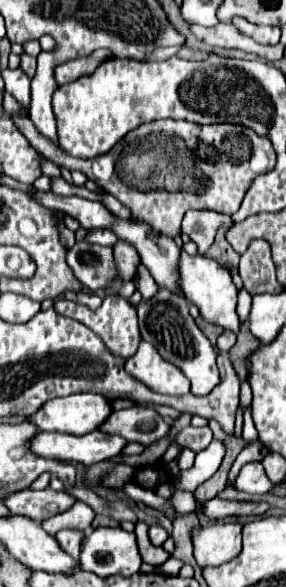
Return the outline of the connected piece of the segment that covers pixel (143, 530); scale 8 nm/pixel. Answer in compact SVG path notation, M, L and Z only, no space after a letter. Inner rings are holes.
M137 522L135 524L134 533L137 538L139 553L143 557L145 563L151 563L151 565L161 565L163 561L167 561L169 553L163 549L163 547L157 547L153 545L148 537L149 527L144 522Z

